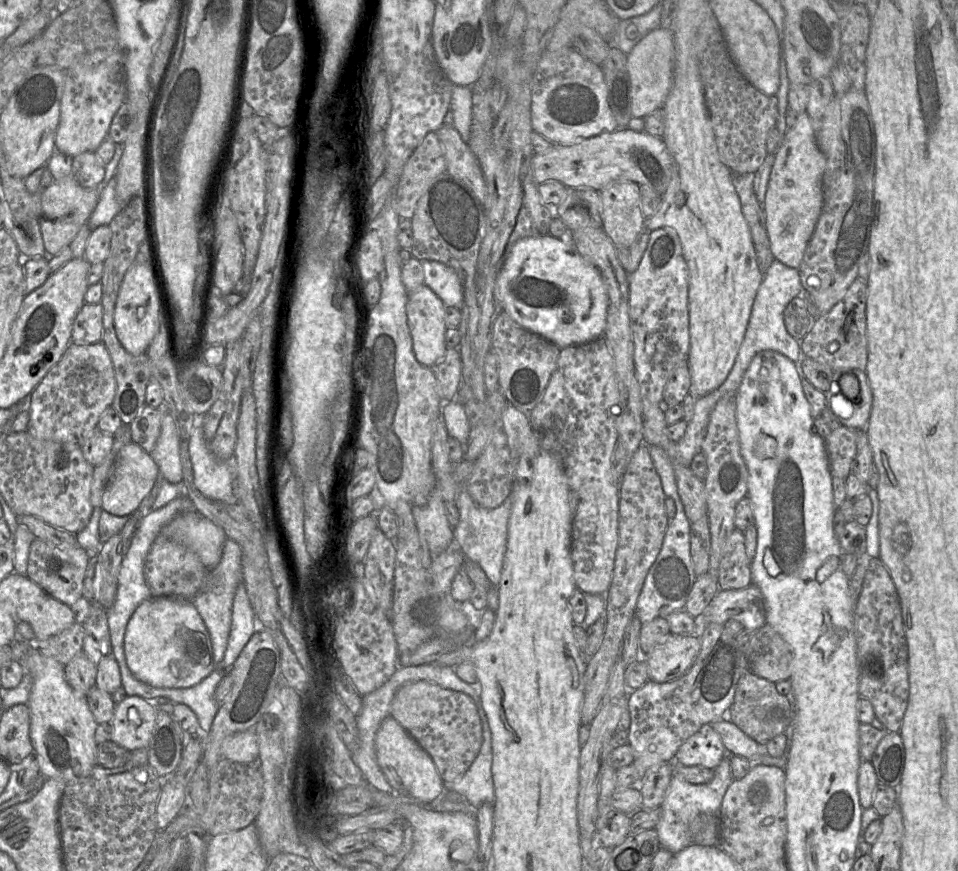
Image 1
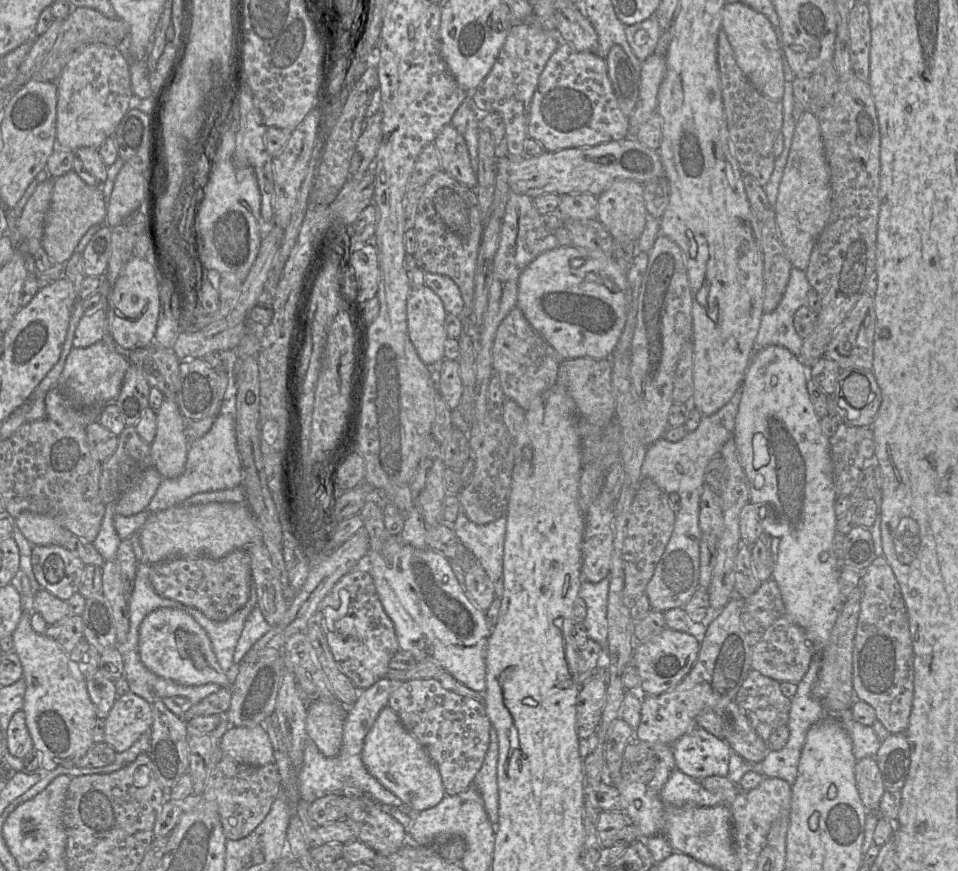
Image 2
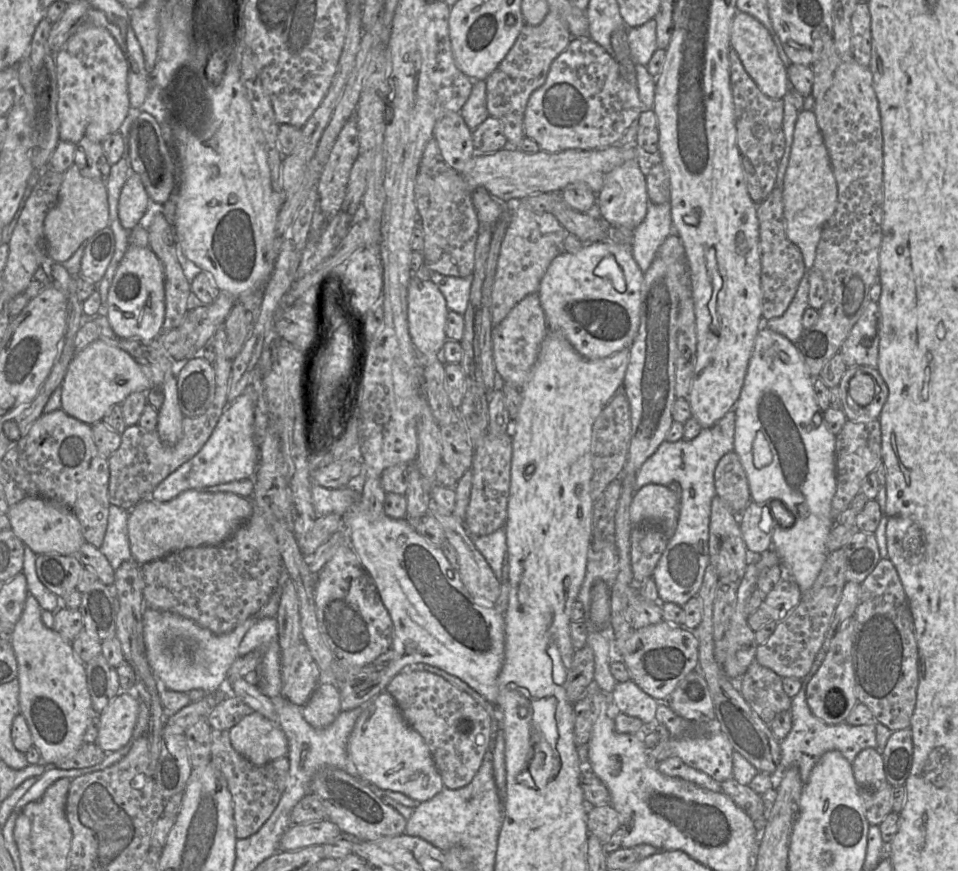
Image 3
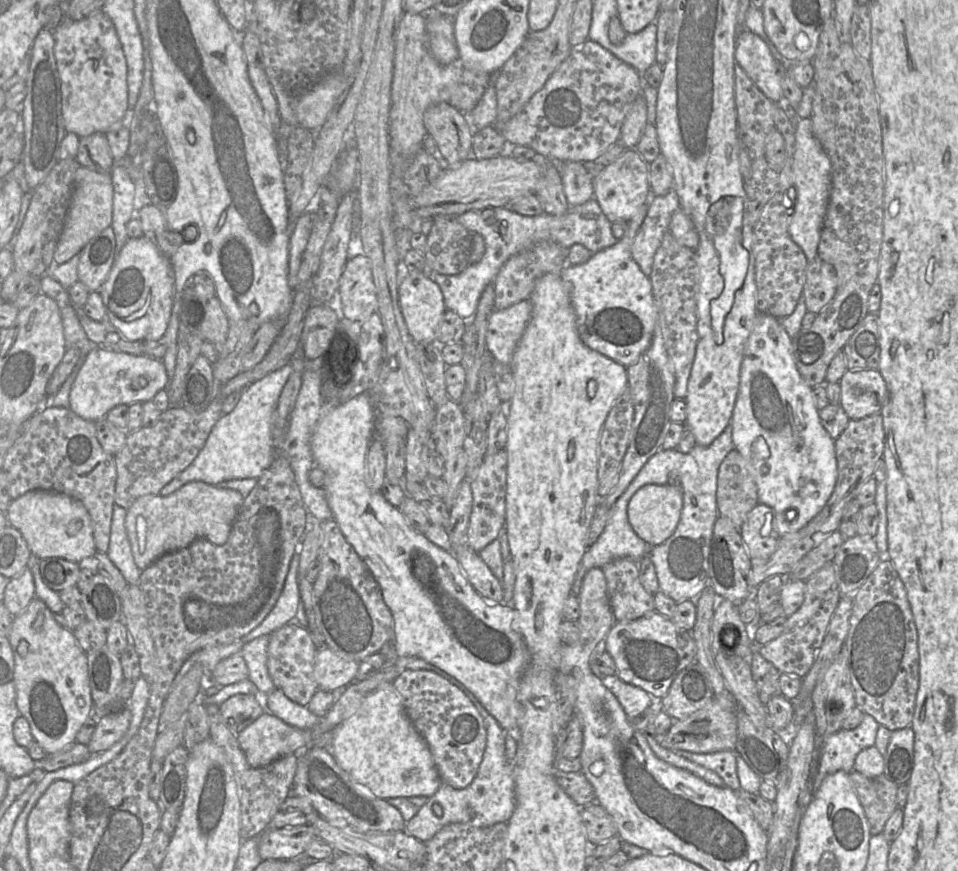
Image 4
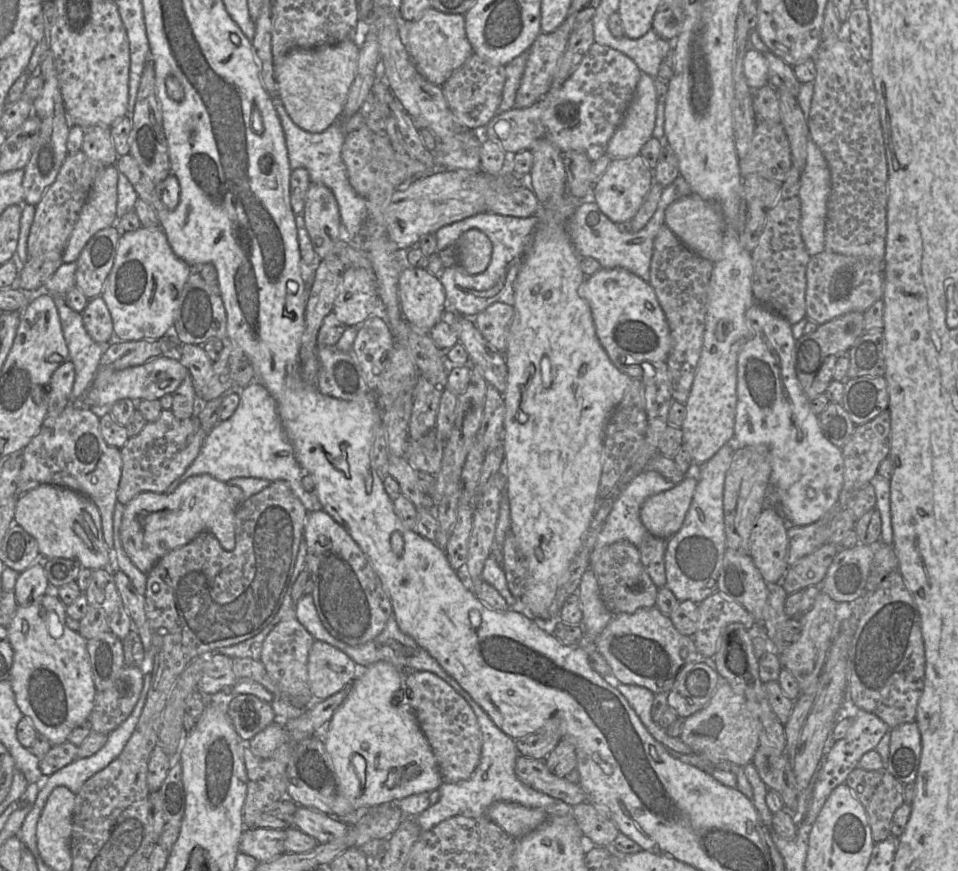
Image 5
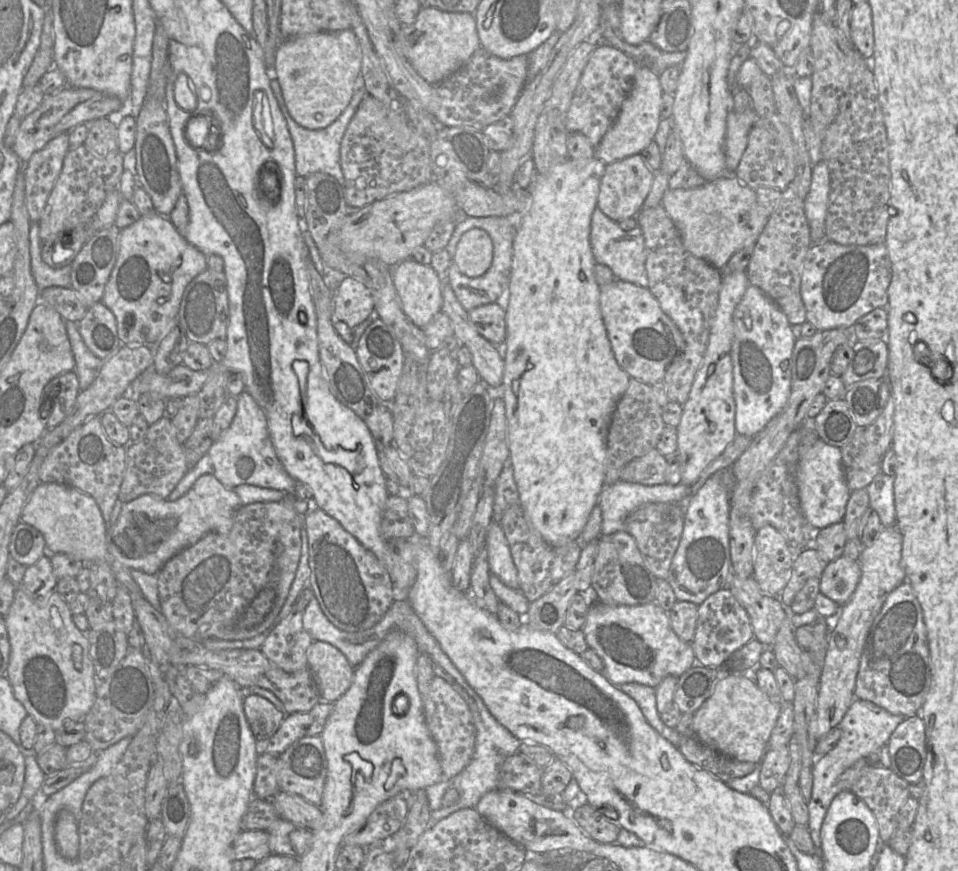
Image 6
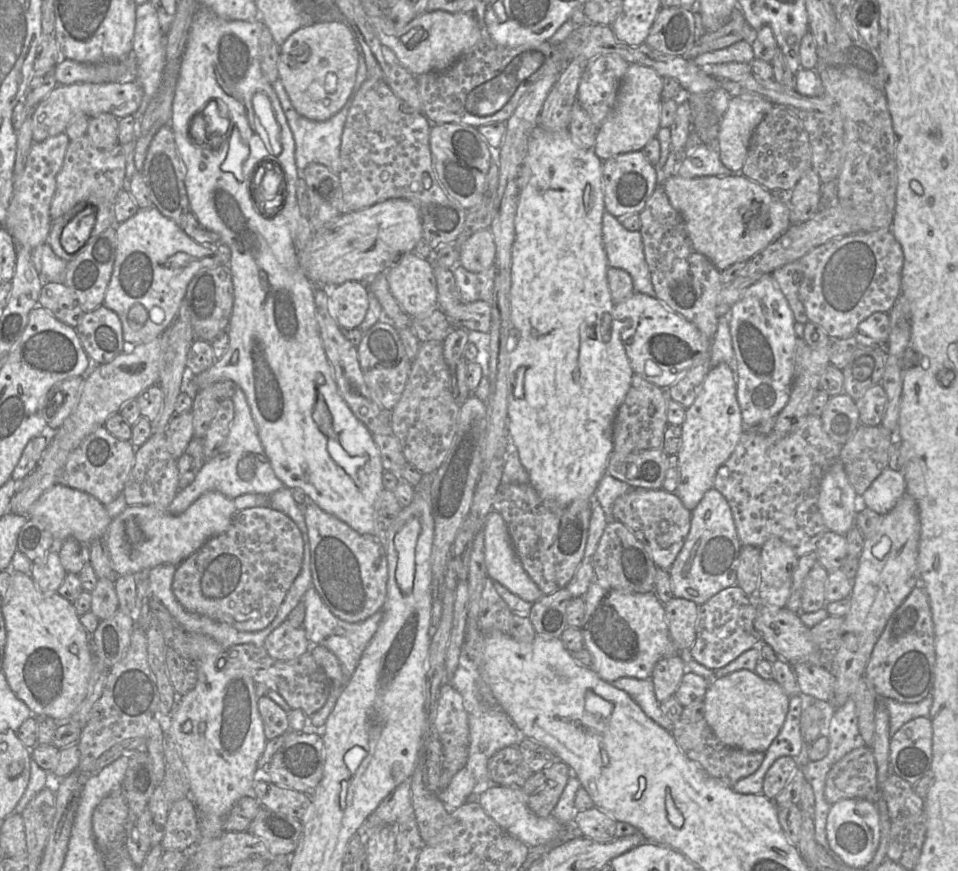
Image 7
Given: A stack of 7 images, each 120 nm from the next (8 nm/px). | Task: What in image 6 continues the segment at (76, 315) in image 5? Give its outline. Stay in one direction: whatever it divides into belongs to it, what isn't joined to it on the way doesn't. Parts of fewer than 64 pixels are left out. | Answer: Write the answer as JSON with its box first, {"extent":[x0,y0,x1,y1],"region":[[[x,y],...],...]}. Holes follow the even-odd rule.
{"extent":[65,321,103,390],"region":[[[65,321],[65,328],[75,360],[80,390],[86,389],[97,376],[103,360],[96,357],[86,346],[79,333],[78,322]]]}

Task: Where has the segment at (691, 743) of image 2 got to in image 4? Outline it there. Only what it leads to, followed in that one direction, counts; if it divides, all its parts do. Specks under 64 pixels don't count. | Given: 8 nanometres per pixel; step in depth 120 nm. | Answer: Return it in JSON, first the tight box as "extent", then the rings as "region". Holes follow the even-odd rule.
{"extent":[674,751,741,791],"region":[[[674,751],[676,754],[709,769],[718,774],[725,786],[734,791],[741,789],[737,775],[735,751],[720,751],[716,753],[693,753],[688,751]]]}

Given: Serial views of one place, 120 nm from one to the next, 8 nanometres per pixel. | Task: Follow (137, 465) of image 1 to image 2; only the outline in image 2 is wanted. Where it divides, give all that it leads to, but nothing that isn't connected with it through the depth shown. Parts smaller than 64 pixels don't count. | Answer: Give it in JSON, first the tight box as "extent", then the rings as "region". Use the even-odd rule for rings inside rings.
{"extent":[115,467,163,516],"region":[[[154,467],[144,471],[117,499],[115,502],[116,513],[131,516],[146,510],[162,479],[163,477]]]}

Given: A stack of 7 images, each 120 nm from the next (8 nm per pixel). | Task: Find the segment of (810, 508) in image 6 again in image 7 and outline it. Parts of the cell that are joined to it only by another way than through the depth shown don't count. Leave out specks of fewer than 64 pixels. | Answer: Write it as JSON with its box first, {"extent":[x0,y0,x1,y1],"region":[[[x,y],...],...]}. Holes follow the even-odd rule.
{"extent":[817,461,859,536],"region":[[[841,461],[830,466],[823,475],[817,505],[829,531],[845,536],[855,526],[859,509],[858,495]]]}

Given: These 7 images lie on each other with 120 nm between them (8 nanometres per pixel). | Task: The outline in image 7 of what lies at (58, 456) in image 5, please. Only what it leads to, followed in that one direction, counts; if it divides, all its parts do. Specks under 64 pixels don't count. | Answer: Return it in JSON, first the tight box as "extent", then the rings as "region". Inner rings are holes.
{"extent":[57,426,138,506],"region":[[[99,426],[69,454],[57,477],[57,484],[90,494],[106,506],[123,492],[134,464],[136,448],[138,447],[130,440],[120,440],[110,434],[104,426]]]}

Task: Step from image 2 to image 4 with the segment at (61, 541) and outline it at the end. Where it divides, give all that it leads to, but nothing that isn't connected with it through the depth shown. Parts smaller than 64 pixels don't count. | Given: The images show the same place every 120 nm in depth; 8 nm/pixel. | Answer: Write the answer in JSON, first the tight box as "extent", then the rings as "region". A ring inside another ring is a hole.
{"extent":[7,490,95,563],"region":[[[34,490],[13,500],[7,510],[9,524],[24,537],[27,545],[39,559],[63,558],[79,563],[94,557],[95,547],[91,517],[85,506],[66,494]]]}

